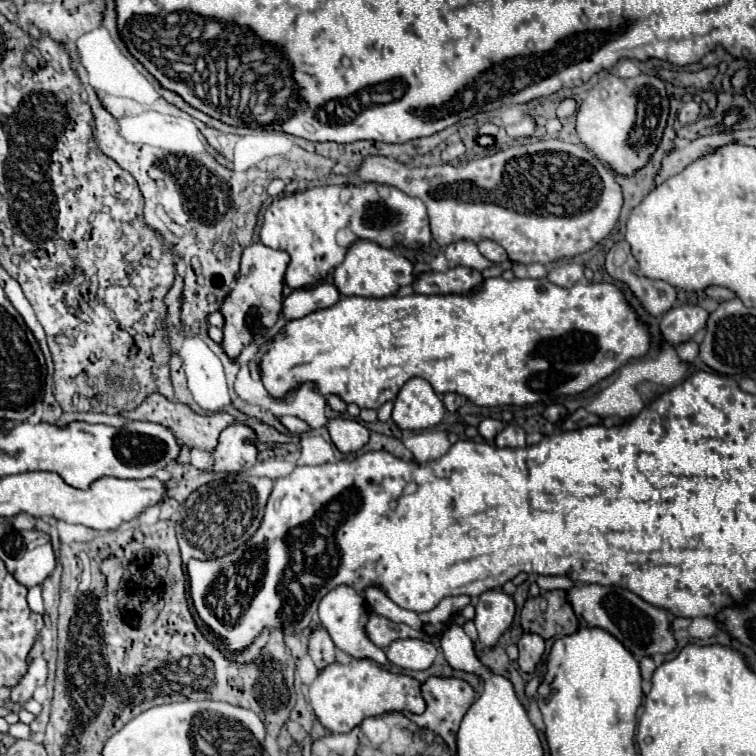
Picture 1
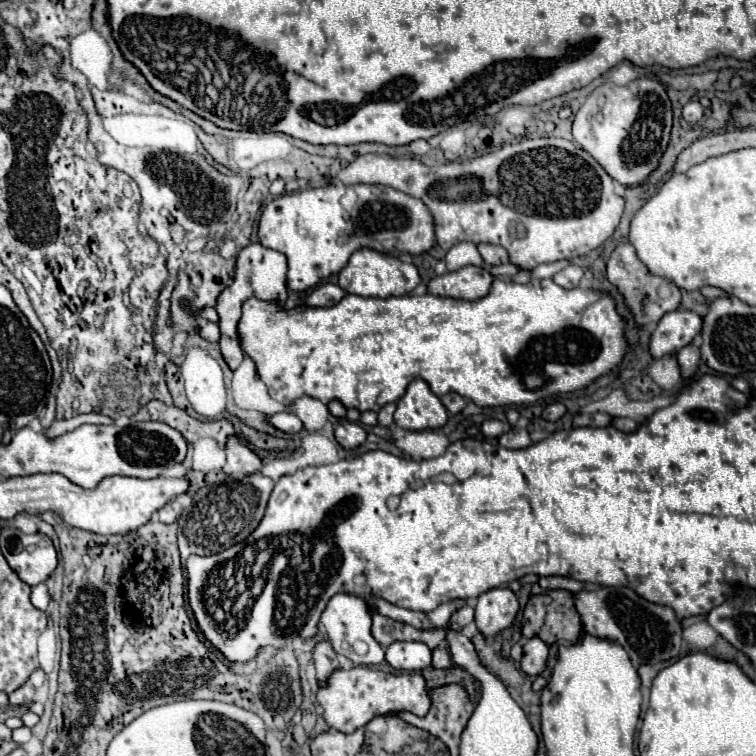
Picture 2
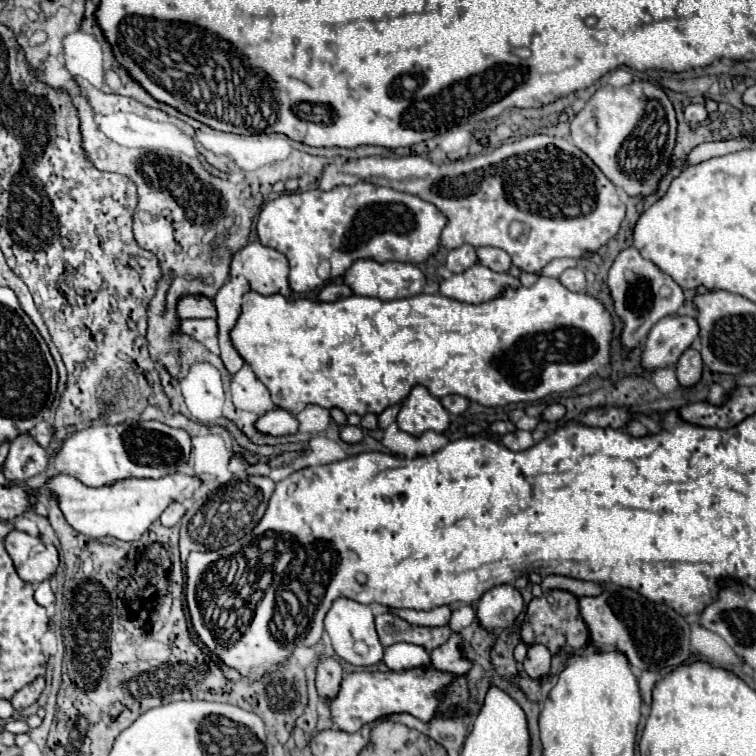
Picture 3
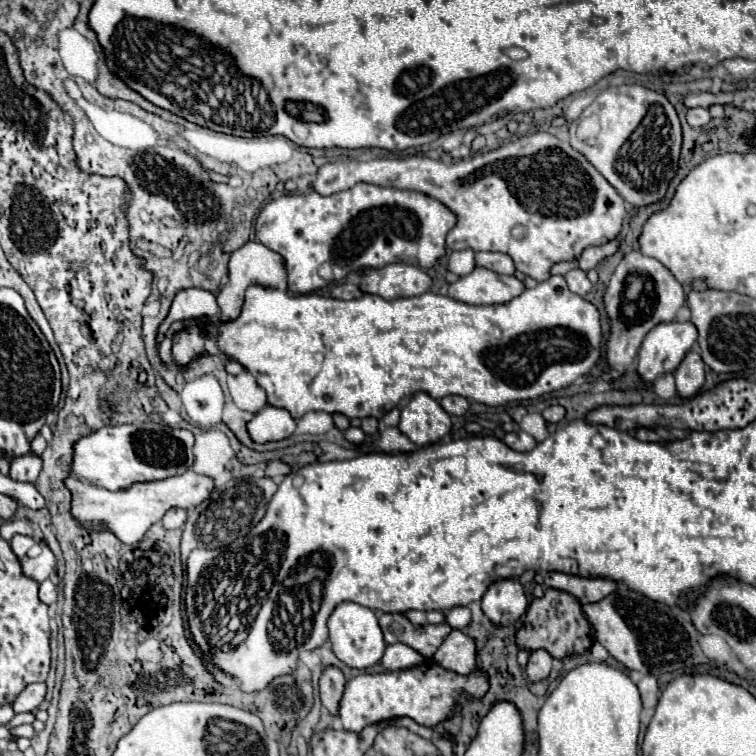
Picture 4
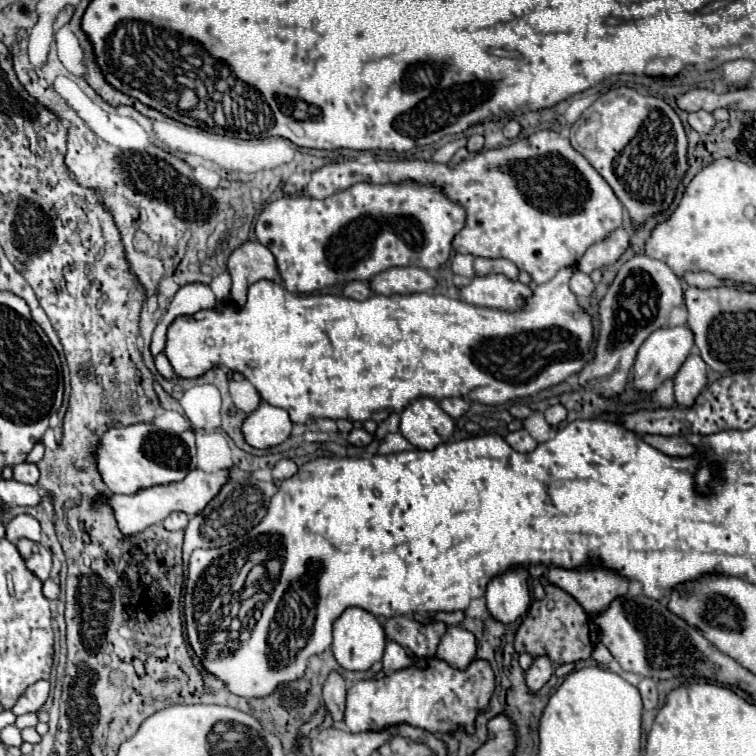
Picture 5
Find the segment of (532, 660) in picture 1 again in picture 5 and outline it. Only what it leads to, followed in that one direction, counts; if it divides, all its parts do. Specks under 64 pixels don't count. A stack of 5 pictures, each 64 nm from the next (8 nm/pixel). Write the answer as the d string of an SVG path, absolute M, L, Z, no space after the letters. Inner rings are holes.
M546 656L534 658L532 668L526 672L526 684L528 684L528 690L530 690L532 694L536 694L536 692L550 680L552 674L554 674L552 662L550 662Z

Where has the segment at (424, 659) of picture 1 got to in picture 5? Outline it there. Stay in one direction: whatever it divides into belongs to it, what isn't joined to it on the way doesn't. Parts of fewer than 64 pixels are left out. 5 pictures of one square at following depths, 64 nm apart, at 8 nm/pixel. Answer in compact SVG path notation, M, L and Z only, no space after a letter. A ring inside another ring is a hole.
M388 642L384 656L382 656L382 664L386 672L394 672L394 670L402 670L406 666L410 666L414 662L414 658L408 654L406 648L402 648L396 642Z

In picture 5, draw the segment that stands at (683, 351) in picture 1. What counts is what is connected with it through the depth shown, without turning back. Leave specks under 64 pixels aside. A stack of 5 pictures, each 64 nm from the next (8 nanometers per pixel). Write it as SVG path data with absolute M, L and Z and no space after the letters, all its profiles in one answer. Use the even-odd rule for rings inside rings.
M688 356L688 360L680 366L678 374L674 376L674 396L676 404L682 408L688 408L692 400L700 394L700 390L706 386L706 364L700 356Z

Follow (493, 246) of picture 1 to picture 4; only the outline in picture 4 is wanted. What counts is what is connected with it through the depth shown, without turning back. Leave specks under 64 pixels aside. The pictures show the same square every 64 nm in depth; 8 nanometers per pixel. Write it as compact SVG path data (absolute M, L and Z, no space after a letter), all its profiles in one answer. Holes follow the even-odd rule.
M476 252L476 266L488 268L498 274L506 274L506 276L514 276L514 270L516 270L512 258L500 252Z

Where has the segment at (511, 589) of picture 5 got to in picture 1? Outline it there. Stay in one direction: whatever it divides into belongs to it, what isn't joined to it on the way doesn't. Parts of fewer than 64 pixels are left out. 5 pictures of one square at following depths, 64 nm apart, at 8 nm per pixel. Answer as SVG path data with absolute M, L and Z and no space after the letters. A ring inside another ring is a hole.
M488 590L476 602L476 630L482 646L494 646L502 632L512 624L516 604L510 594L502 590Z

